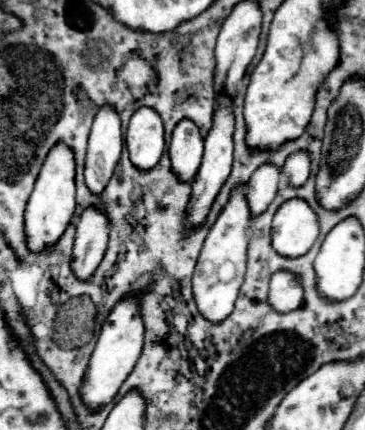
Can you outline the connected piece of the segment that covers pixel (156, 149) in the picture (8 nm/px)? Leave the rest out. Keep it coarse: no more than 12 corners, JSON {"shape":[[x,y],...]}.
{"shape":[[137,110],[125,142],[129,160],[145,172],[165,148],[163,122]]}

